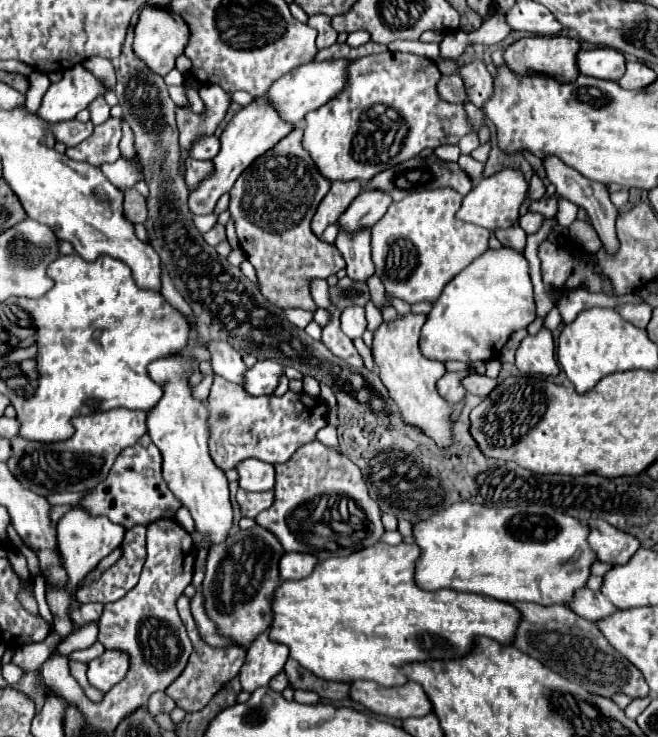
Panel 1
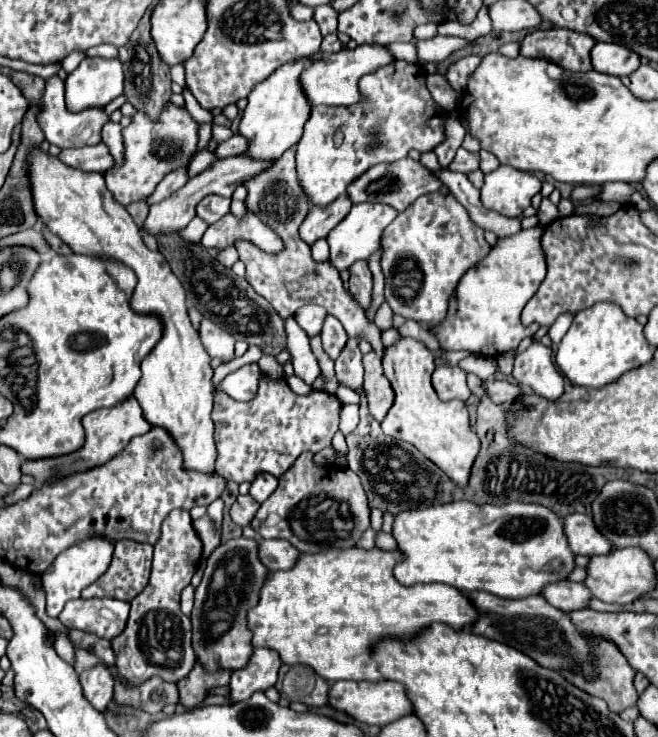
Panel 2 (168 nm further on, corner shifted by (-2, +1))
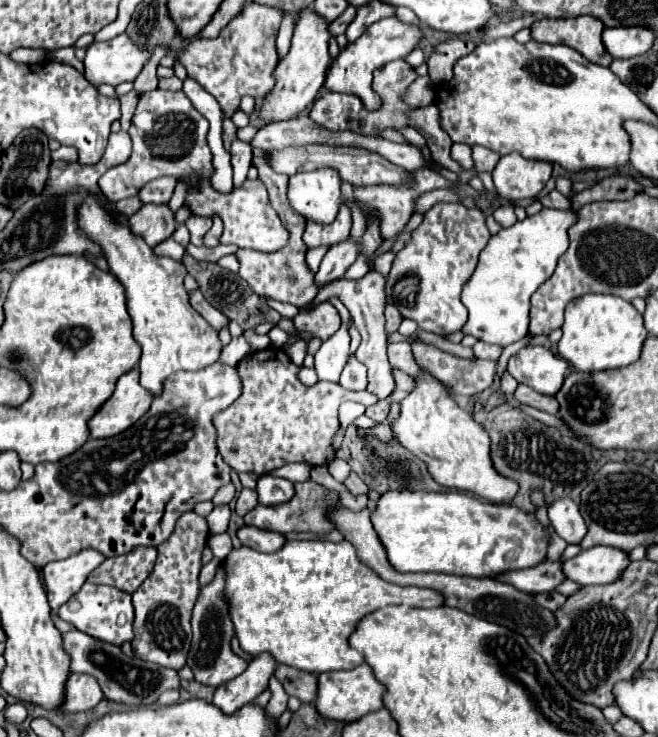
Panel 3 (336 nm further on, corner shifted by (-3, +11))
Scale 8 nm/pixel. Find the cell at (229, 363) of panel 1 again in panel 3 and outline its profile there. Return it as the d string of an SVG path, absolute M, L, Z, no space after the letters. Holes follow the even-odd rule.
M196 290L196 292L190 294L190 304L192 304L192 308L194 308L216 332L220 332L222 328L226 328L226 326L230 324L230 320L228 320L220 310L216 310L212 304L208 304L208 302L204 300L204 296L202 296L200 290Z

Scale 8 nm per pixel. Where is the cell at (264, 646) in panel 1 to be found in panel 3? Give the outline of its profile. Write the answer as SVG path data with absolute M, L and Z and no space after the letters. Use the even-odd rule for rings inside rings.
M256 656L236 680L216 688L212 704L216 704L222 712L234 712L236 708L248 704L264 688L268 688L268 680L274 674L274 668L276 660L272 660L272 656Z

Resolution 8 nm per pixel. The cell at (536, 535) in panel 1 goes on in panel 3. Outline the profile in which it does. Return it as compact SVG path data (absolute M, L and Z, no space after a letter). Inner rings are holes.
M386 492L372 512L372 524L378 532L390 564L402 573L443 573L472 578L496 578L504 572L534 568L546 560L550 532L534 512L524 512L510 504L478 502L478 498L462 492Z

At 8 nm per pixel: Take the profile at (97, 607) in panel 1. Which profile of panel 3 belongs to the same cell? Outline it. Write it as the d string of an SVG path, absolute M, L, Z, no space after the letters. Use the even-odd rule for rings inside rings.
M84 584L72 600L68 600L60 610L58 616L70 624L74 624L80 632L86 632L98 640L112 642L112 644L122 644L126 640L132 640L132 620L134 620L134 610L132 610L132 600L128 592L120 592L112 586L96 586L96 584Z

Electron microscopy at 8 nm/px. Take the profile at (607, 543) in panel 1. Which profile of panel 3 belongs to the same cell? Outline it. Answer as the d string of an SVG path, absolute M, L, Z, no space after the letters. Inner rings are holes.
M560 498L552 502L548 508L548 518L556 534L568 544L580 544L580 540L586 536L586 522L580 514L578 502L572 498Z

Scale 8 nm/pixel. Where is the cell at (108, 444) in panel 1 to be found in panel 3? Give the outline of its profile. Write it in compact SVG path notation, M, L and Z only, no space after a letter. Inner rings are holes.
M138 368L118 378L112 396L88 420L90 438L110 438L136 424L152 404L152 394L138 384Z

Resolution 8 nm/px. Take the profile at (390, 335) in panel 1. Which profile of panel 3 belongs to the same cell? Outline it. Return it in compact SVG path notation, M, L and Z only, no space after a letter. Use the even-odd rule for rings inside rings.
M420 368L420 374L414 376L414 382L414 390L400 402L400 420L390 424L394 436L404 444L404 448L426 462L438 484L474 492L476 496L496 504L510 500L518 492L518 484L494 472L490 460L490 438L484 426L456 402L440 380L432 378L430 372L424 372L424 368Z

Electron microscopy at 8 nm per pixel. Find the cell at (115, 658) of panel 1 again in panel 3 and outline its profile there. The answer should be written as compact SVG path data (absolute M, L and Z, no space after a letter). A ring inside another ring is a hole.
M72 674L66 682L66 700L62 706L62 712L68 714L78 714L94 708L104 694L100 692L100 686L92 676L86 674Z

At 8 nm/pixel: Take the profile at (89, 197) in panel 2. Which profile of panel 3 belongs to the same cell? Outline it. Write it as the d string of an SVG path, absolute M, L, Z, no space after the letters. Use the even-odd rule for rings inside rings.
M88 194L88 198L84 198L82 204L78 204L78 212L76 212L76 226L94 242L100 244L102 256L106 258L110 272L122 282L122 286L126 288L126 302L128 302L128 312L132 316L134 322L134 338L140 344L141 357L140 364L140 384L152 394L152 396L160 396L160 392L164 390L164 380L176 372L196 372L196 370L204 370L208 366L212 366L214 362L218 362L220 352L222 352L222 344L220 338L216 334L216 330L210 328L208 322L202 320L202 316L190 306L188 302L188 292L184 288L184 276L186 276L186 268L172 260L172 258L164 258L154 254L154 250L138 236L132 232L128 220L122 214L114 214L108 208L108 200L96 196L96 194Z

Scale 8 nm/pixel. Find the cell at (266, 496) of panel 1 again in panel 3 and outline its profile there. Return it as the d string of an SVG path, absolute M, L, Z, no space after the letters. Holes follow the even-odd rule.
M242 488L238 500L236 500L236 514L244 516L246 512L250 512L254 506L258 504L258 494L250 488Z

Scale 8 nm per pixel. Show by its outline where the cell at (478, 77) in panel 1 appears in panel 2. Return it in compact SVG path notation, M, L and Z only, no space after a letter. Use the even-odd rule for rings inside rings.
M465 56L461 60L457 60L455 64L449 66L449 70L445 72L445 78L449 82L449 86L457 92L463 90L463 86L467 86L467 78L469 74L475 70L475 66L479 66L481 58L479 56Z

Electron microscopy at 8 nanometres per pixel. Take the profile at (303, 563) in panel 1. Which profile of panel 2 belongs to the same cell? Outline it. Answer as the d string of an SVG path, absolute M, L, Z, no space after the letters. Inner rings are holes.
M259 540L257 550L267 570L289 570L299 558L299 550L285 540Z

